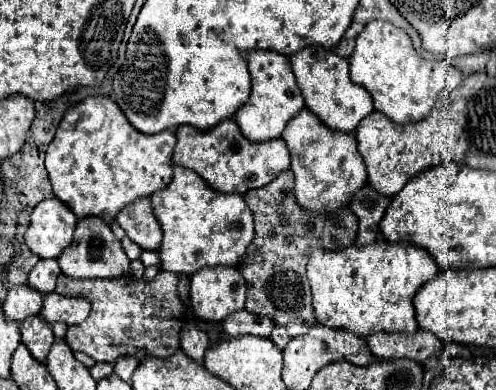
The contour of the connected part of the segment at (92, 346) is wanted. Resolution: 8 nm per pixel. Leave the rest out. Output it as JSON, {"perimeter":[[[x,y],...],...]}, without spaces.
{"perimeter":[[[160,271],[152,281],[146,279],[134,279],[130,275],[118,277],[118,279],[70,279],[66,275],[60,275],[56,283],[56,293],[64,297],[84,297],[90,301],[92,311],[88,319],[82,325],[68,327],[66,333],[66,343],[72,351],[84,351],[96,361],[102,363],[116,363],[118,357],[124,355],[136,355],[146,349],[146,357],[158,357],[166,359],[172,357],[178,347],[180,347],[180,331],[184,327],[184,317],[186,317],[186,305],[178,297],[178,275],[170,271]]]}

